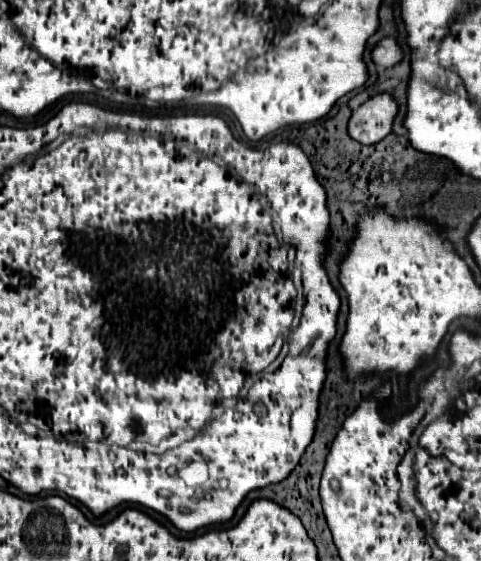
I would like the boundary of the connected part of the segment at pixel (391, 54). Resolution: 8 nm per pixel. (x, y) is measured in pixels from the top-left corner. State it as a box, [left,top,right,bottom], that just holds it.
[372,38,402,68]

